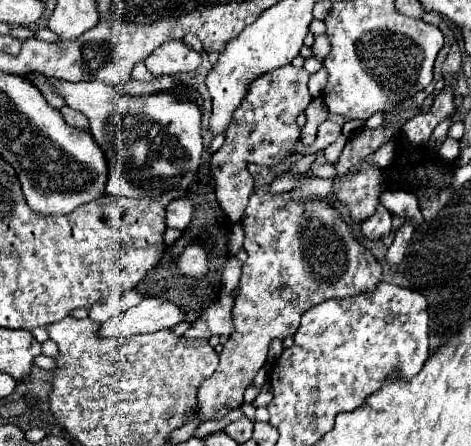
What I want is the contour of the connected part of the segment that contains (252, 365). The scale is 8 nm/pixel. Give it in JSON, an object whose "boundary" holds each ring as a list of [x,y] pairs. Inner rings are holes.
{"boundary":[[[264,187],[250,195],[250,203],[244,211],[242,225],[246,233],[244,249],[248,253],[248,259],[242,265],[240,287],[238,287],[234,309],[232,309],[234,333],[224,343],[218,369],[198,389],[200,417],[210,417],[214,411],[222,407],[236,409],[242,405],[246,387],[250,385],[254,375],[267,360],[270,341],[294,335],[300,325],[300,317],[302,313],[306,313],[306,309],[312,309],[314,305],[326,299],[344,299],[344,297],[358,295],[362,291],[372,291],[382,281],[380,263],[354,239],[354,235],[350,233],[350,227],[338,215],[338,211],[332,209],[322,199],[296,203],[290,199],[288,193],[268,197],[268,187]]]}

